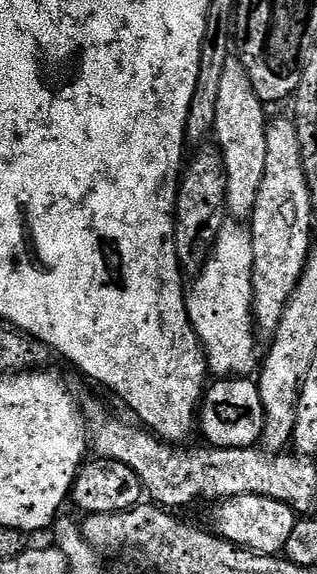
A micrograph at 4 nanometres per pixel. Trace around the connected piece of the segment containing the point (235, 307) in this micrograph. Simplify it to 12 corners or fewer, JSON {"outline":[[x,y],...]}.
{"outline":[[224,224],[186,294],[219,379],[254,374],[250,228]]}

